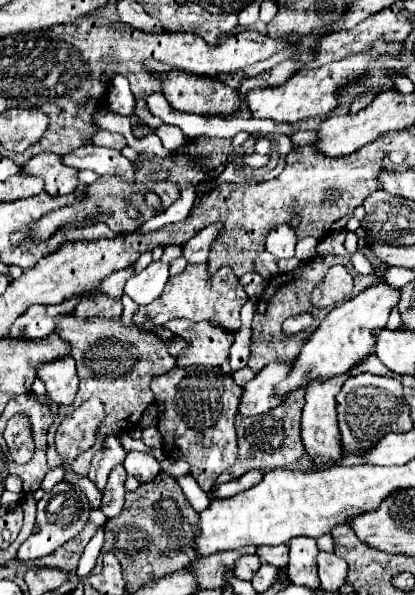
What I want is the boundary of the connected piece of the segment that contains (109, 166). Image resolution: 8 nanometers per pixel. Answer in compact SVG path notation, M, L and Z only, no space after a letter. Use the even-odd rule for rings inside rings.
M81 146L73 150L71 154L61 154L63 164L77 168L77 170L93 170L99 176L115 174L125 178L127 182L133 182L135 168L133 164L117 150L111 148L99 148L99 146Z

